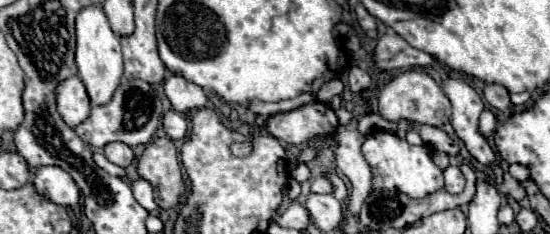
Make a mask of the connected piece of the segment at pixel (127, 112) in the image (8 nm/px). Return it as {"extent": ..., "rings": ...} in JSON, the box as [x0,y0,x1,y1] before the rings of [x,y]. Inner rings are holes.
{"extent":[75,78,163,148],"rings":[[[123,78],[113,98],[107,104],[93,106],[91,116],[83,124],[79,124],[75,132],[83,142],[95,148],[103,148],[109,142],[123,142],[127,146],[139,146],[139,144],[147,144],[153,138],[157,126],[161,124],[161,118],[163,118],[161,100],[151,88],[151,84]]]}

